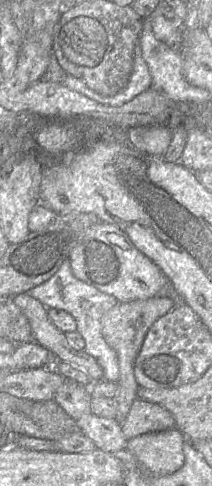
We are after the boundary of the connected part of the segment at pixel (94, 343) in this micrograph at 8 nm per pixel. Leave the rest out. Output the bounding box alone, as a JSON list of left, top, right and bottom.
[27,260,120,382]

